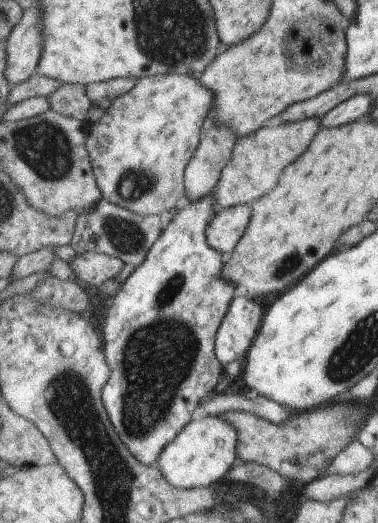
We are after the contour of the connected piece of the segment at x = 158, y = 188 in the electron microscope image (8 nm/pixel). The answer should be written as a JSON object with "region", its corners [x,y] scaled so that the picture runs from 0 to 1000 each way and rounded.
{"region":[[[492,141],[376,149],[349,176],[302,191],[270,233],[233,241],[238,306],[275,379],[370,413],[439,413],[487,394],[492,325],[534,275],[561,191],[561,172]]]}

